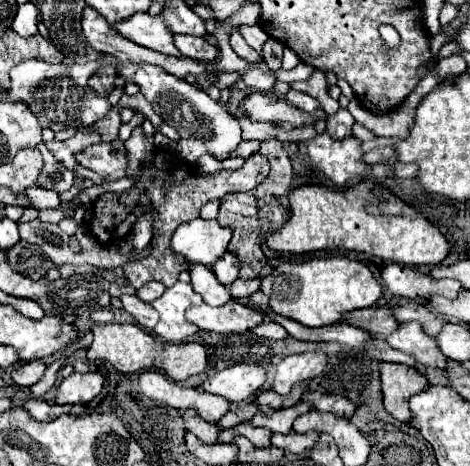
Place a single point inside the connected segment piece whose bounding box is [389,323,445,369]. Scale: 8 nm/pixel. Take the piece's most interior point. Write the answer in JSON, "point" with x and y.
{"point":[409,338]}

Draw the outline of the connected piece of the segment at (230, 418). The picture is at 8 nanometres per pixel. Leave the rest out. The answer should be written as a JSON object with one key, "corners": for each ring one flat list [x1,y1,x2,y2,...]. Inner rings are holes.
{"corners":[[253,403,233,407,233,409,229,409,229,413,225,413,225,417,223,417,217,425,219,425,221,429,231,429,231,427,235,427,235,425,239,425,239,423,249,421,257,411,259,411,259,407,253,405]]}

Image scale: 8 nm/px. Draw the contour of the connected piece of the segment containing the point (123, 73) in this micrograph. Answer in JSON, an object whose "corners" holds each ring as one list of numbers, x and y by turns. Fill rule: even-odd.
{"corners":[[117,61,115,73,125,81,139,83,141,93,147,95,147,101,151,103,153,111,161,115,161,119,179,131,181,141,177,147,177,157,193,163,205,153,213,153,217,159,225,159,241,141,241,129,235,117,231,117,225,107,221,107,217,101,213,101,207,93,193,87,185,79,173,77,165,73,165,69,149,63,129,63,129,61]]}

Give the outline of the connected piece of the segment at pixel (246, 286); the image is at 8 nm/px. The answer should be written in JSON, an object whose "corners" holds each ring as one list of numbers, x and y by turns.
{"corners":[[237,279,237,281,233,281,229,285,229,293,231,293,233,299,249,297,249,295,253,295,259,289,259,285,261,285,259,279,253,279,253,281,241,281,241,279]]}

